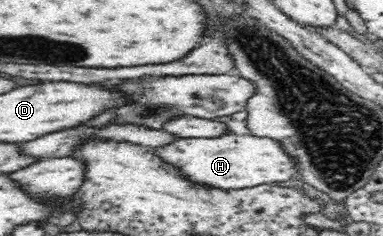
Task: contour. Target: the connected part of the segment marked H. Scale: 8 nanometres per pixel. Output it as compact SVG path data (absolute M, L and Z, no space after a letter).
M226 133L215 138L178 137L172 143L152 147L152 151L162 162L180 170L192 184L216 190L241 190L272 181L286 182L296 175L294 160L290 160L291 157L282 150L280 142L252 134Z

